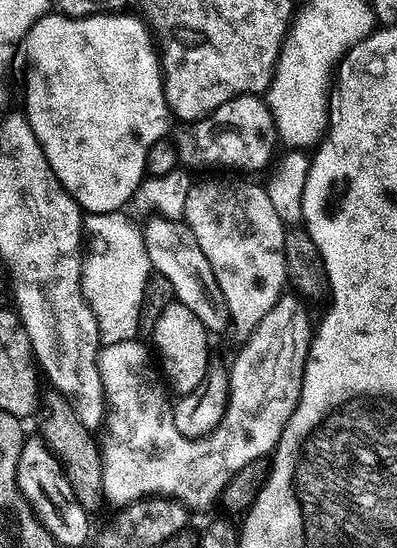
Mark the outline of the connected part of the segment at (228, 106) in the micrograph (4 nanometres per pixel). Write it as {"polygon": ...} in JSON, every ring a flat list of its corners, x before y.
{"polygon":[[259,95,235,96,230,102,218,106,206,118,189,123,188,132,184,132,178,139,178,151,180,153,180,164,185,169,192,168,237,168,240,174,256,174,259,168,264,168,273,161,272,151,278,145,276,135,276,123,272,117,272,111,268,109,267,103]]}

